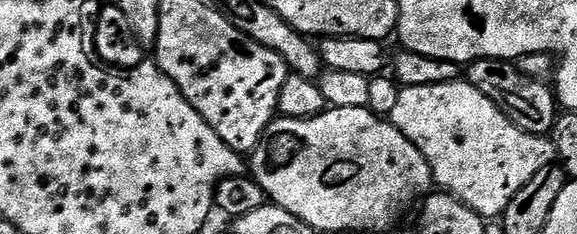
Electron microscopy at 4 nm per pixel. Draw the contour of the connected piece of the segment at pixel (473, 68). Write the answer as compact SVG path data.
M479 58L477 62L467 63L466 81L478 88L482 96L490 99L515 126L528 134L547 135L558 121L558 103L553 87L548 82L523 74L515 61Z

